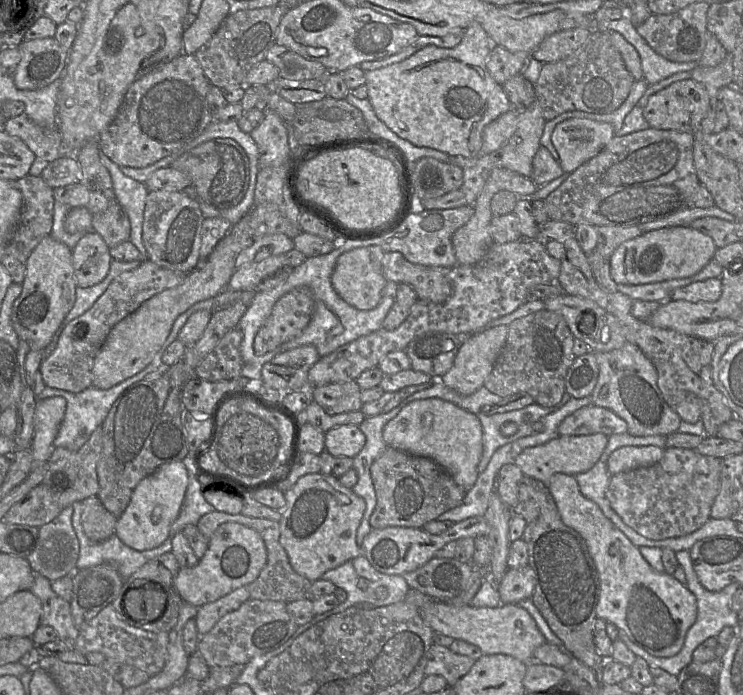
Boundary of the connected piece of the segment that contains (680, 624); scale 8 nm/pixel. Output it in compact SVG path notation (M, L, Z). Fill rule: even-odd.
M564 473L554 474L548 488L553 496L565 525L577 531L586 541L590 555L599 572L600 596L597 604L597 618L614 623L629 639L656 657L675 656L683 647L688 630L698 615L696 596L673 575L658 572L640 553L628 537L608 519L600 507L580 492L576 477Z

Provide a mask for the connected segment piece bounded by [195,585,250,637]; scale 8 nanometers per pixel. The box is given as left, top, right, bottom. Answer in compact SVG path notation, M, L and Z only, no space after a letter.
M247 585L233 590L214 602L200 606L195 617L200 637L209 632L224 615L237 610L249 599L249 590Z

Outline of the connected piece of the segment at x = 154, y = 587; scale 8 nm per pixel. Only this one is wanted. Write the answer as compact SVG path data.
M156 582L130 589L124 596L125 610L136 621L155 621L163 614L166 602L166 593Z

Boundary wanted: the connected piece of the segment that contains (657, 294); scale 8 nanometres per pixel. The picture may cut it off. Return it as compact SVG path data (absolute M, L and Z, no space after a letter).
M690 276L682 280L667 280L649 284L617 284L620 292L634 300L665 302L670 299L673 290L694 283L694 277Z

